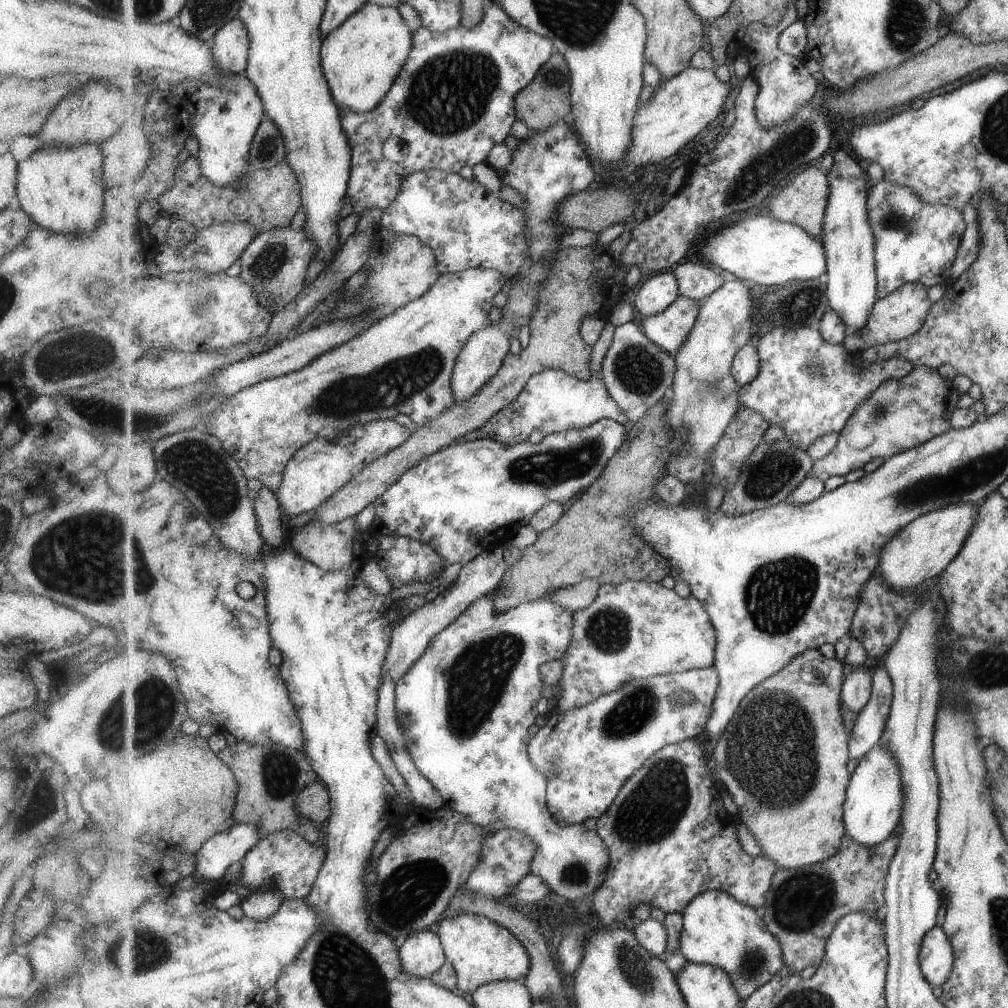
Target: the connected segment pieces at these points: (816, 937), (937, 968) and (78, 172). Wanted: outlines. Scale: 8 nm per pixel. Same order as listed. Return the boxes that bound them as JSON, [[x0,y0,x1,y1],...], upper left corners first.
[[762,832,899,980],[920,926,956,987],[15,143,104,236]]

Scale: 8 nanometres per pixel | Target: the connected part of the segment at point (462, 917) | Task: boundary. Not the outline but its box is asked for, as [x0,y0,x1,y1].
[435,913,532,998]

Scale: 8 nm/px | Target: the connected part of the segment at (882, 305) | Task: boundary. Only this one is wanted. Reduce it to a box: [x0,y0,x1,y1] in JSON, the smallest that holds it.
[843,283,933,353]

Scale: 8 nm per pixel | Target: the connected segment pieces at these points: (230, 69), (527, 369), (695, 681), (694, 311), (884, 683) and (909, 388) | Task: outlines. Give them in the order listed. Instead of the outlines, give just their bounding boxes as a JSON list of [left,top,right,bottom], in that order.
[[210,19,251,75],[311,232,633,524],[528,666,719,826],[641,295,702,355],[849,664,894,761],[808,365,957,482]]

